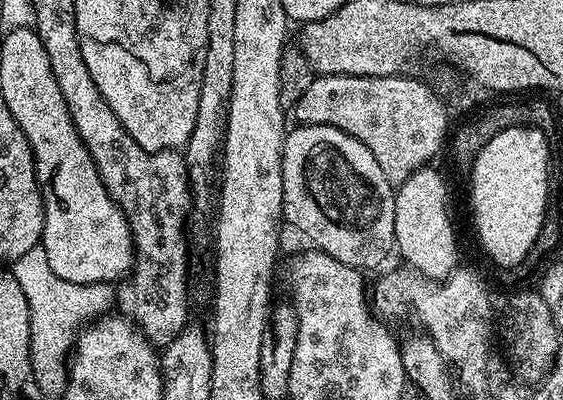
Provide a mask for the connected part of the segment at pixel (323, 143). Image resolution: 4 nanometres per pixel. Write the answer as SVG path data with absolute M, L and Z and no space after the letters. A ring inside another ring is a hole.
M300 125L283 138L283 216L286 224L311 240L322 253L349 263L354 269L375 269L395 249L395 189L385 179L377 159L357 139L328 125Z

